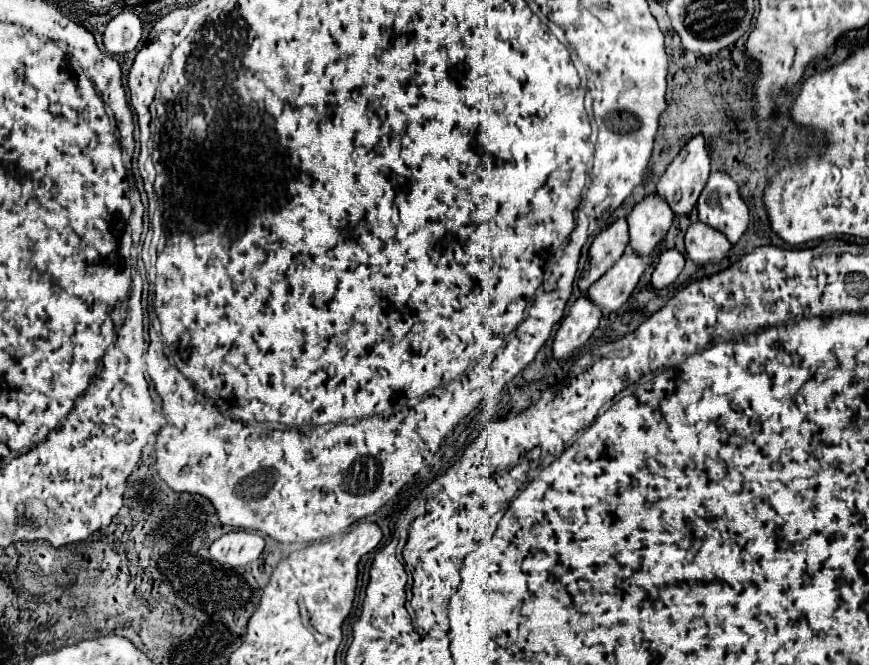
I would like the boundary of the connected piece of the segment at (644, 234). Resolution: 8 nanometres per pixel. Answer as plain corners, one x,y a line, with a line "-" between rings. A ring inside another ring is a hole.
654,192
640,200
628,214
632,250
640,256
648,256
656,244
664,240
672,220
674,212
666,204
666,198
660,194

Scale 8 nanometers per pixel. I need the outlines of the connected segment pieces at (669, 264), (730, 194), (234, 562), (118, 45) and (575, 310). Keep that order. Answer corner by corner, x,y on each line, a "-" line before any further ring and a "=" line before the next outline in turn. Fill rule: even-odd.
676,248
664,250
660,254
660,260
658,260
654,272
652,272
652,286
654,288
670,286
682,272
682,268
684,268
684,256
=
726,172
710,174
696,208
700,220
724,232
732,244
736,244
748,228
748,206
740,198
738,184
=
236,530
220,536
210,546
210,556
226,566
246,566
264,550
264,538
256,532
=
120,12
106,24
102,44
108,54
126,54
138,46
142,34
142,22
134,12
=
582,294
572,304
568,316
562,320
556,332
556,338
552,344
554,356
568,358
576,348
580,348
598,328
600,316
602,316
602,310
590,298
586,298
586,294

